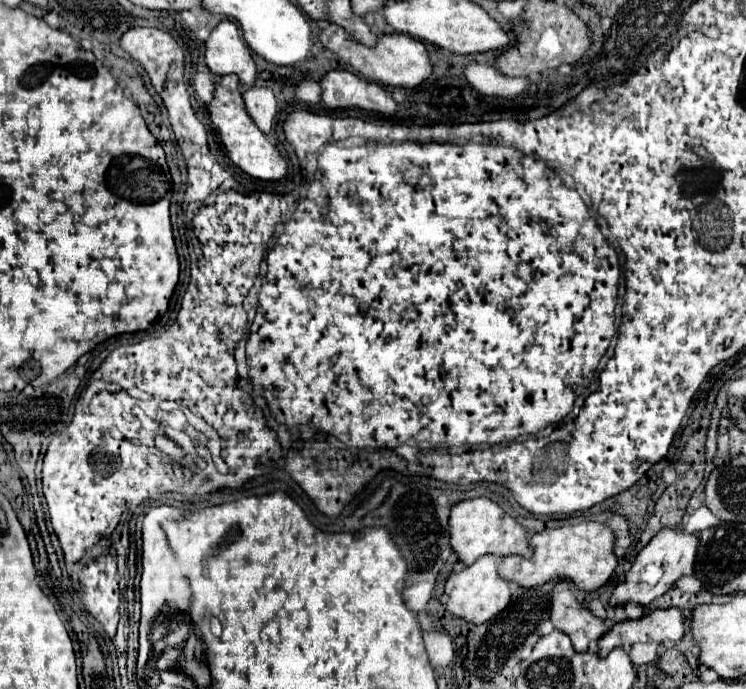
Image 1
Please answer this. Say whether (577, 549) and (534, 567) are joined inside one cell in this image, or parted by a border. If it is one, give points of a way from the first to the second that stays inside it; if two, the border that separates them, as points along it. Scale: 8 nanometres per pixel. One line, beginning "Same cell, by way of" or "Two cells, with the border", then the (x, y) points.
Same cell, by way of (556, 559)

